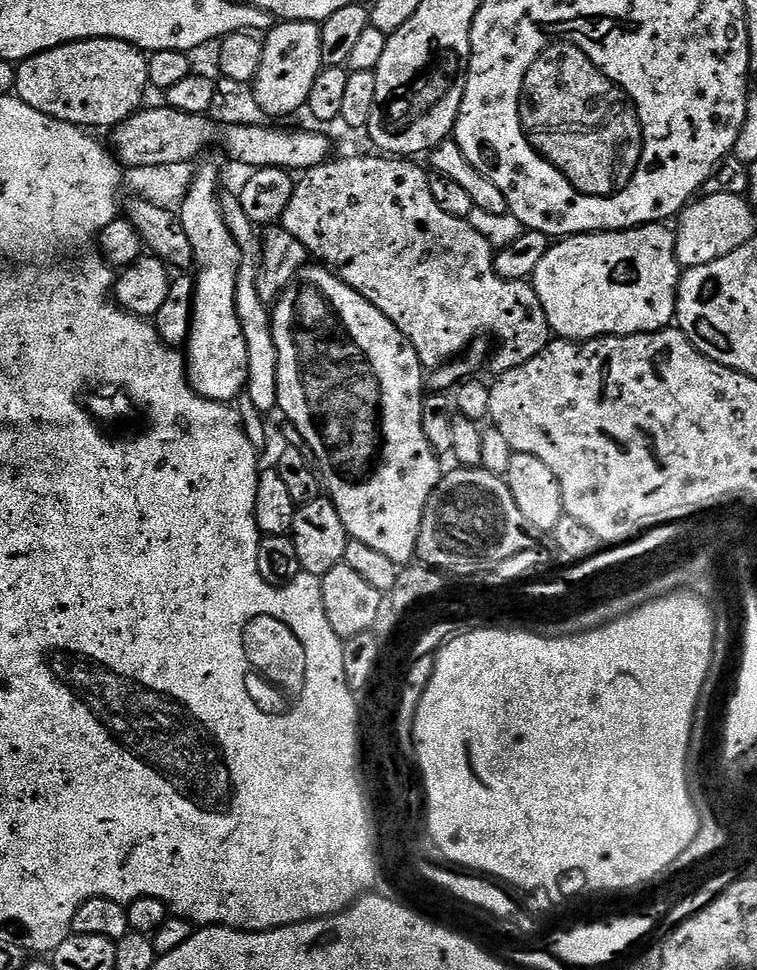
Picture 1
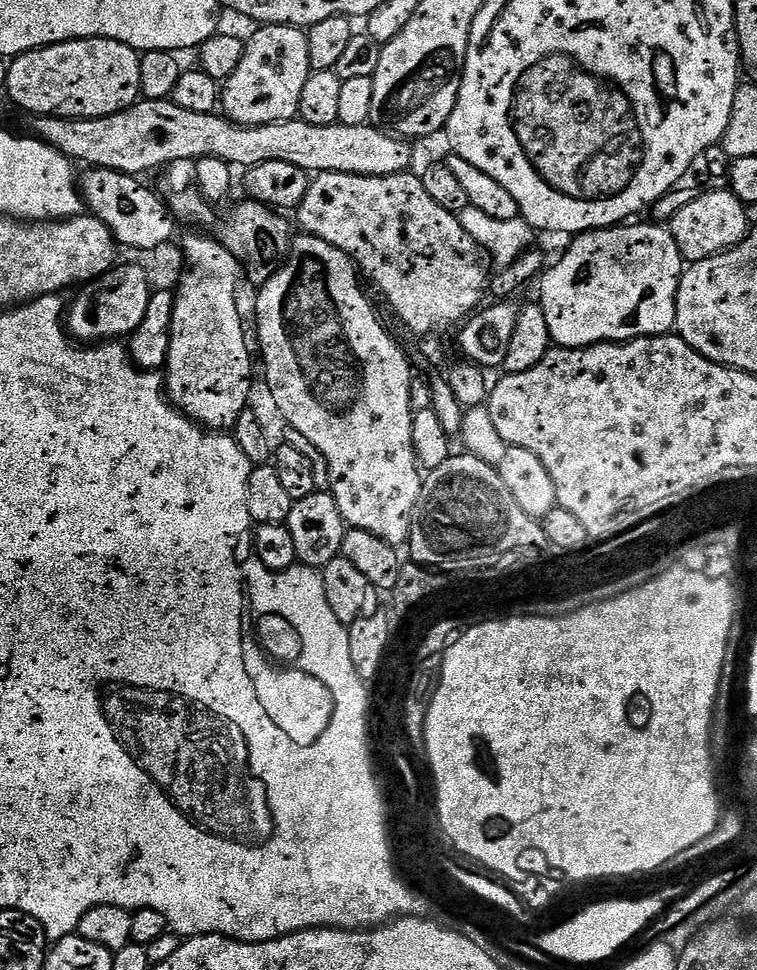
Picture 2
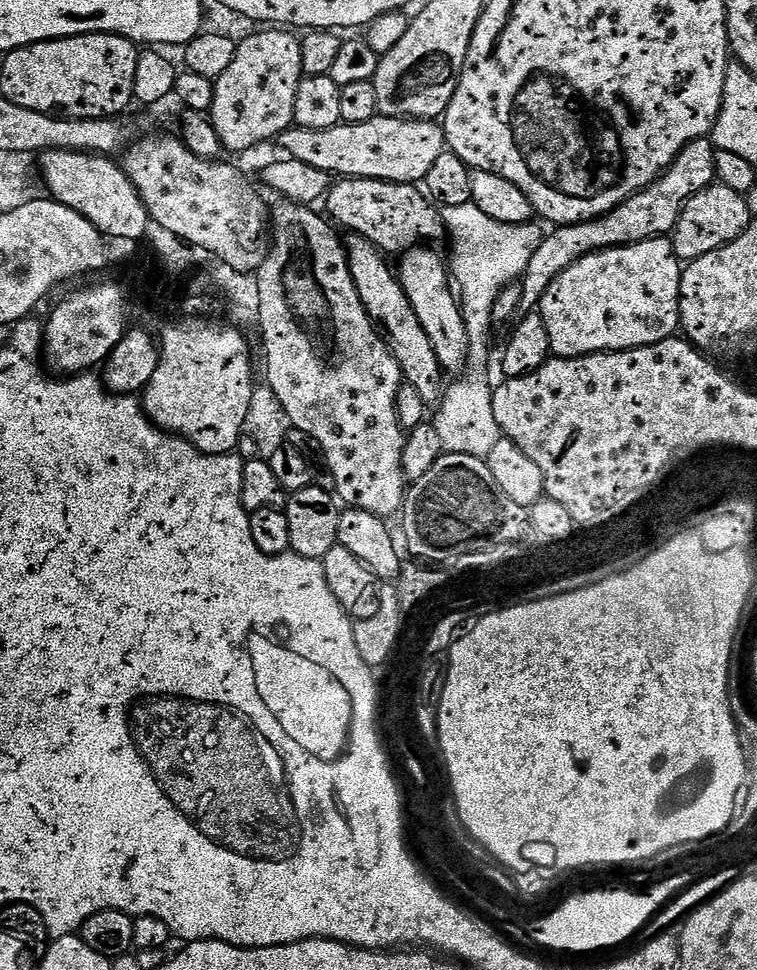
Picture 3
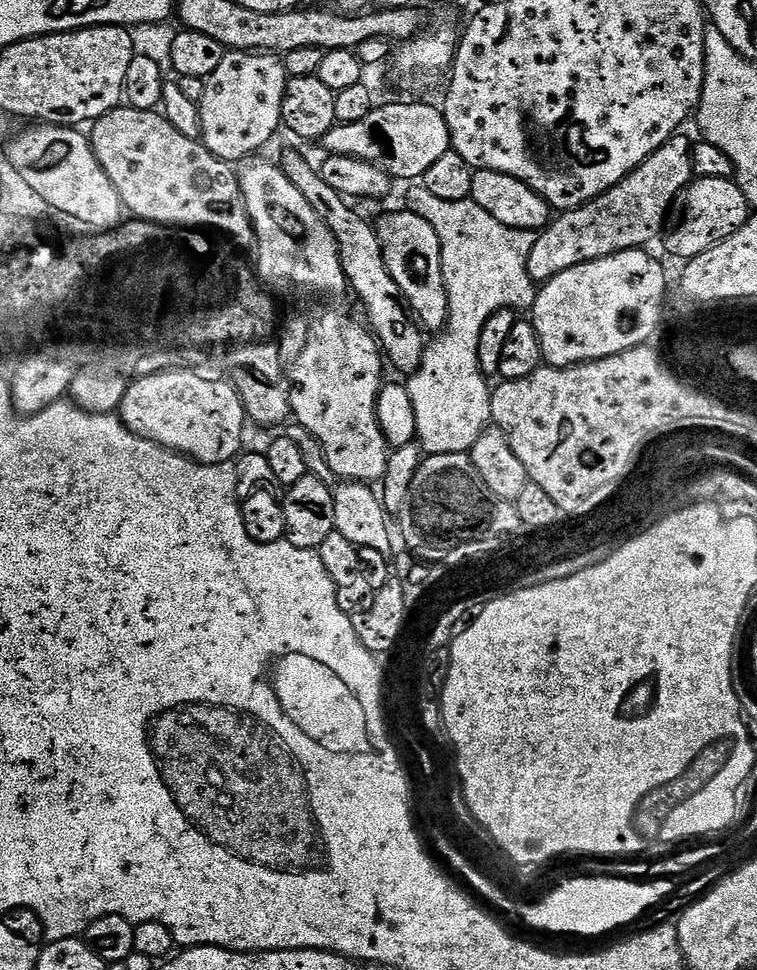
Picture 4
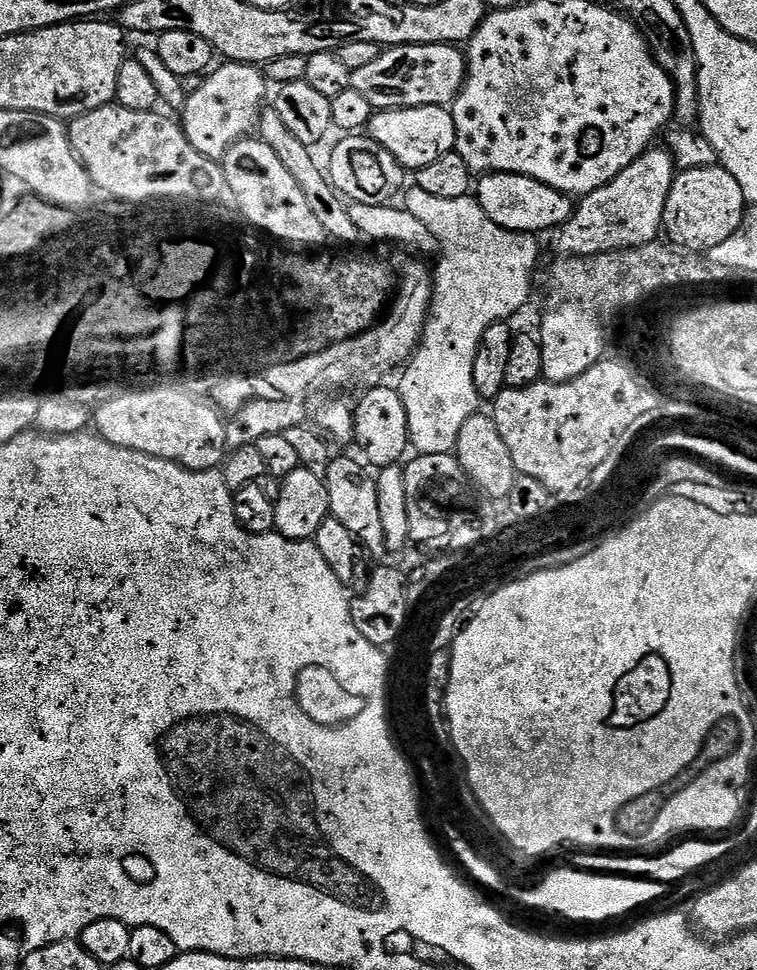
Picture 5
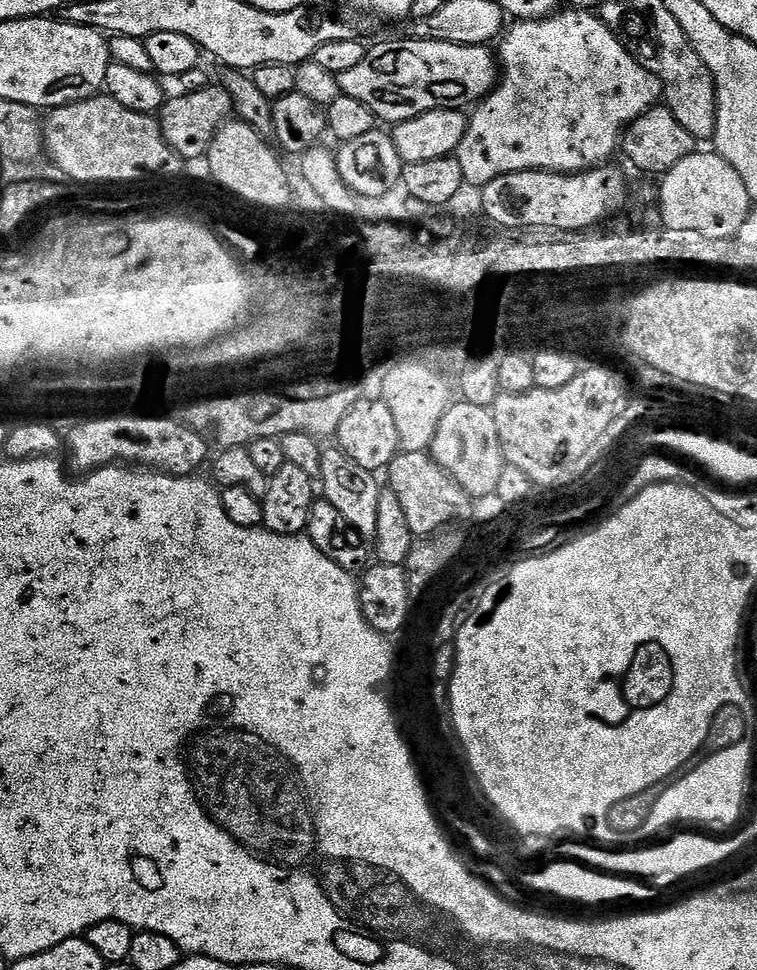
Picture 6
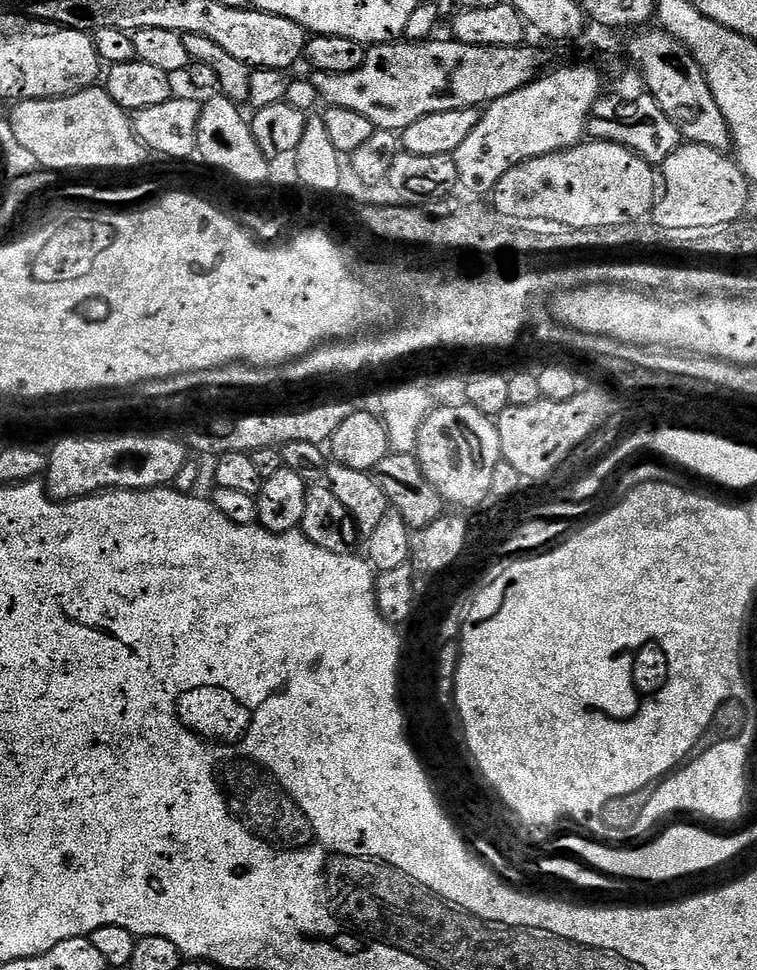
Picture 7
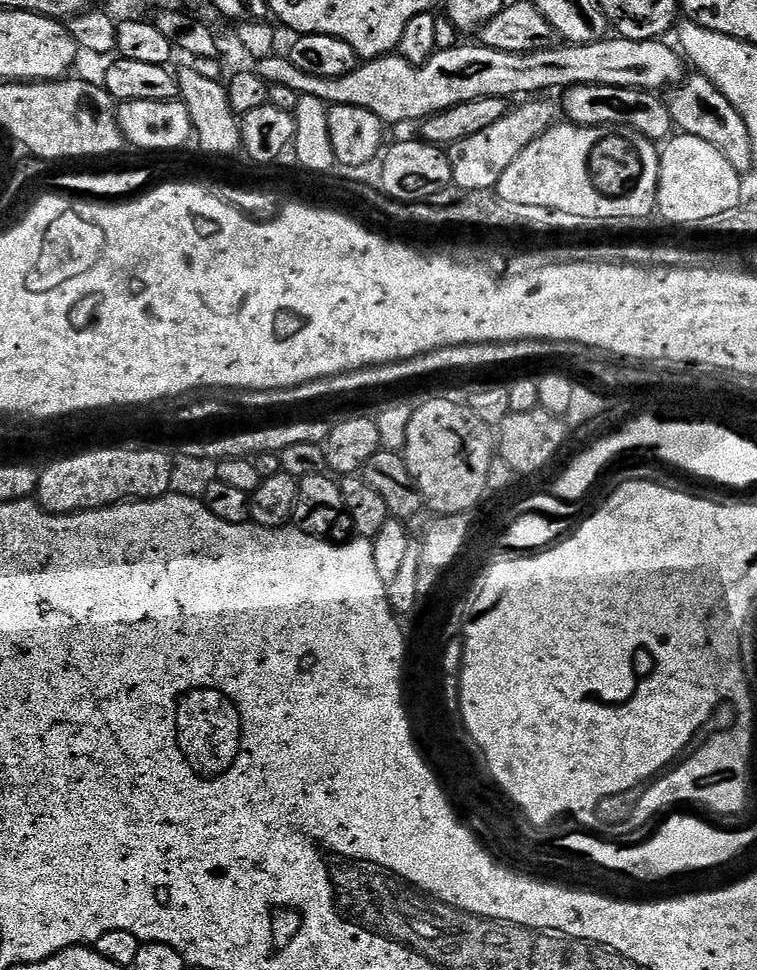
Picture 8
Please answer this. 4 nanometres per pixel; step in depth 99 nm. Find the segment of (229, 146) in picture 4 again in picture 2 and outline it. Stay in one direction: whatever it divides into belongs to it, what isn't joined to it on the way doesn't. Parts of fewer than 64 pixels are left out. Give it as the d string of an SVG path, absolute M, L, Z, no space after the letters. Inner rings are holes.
M265 24L255 29L252 37L247 37L242 54L242 62L230 74L228 80L223 81L220 93L219 107L223 115L243 128L266 126L283 120L295 120L300 115L299 102L302 100L302 90L313 70L310 66L310 48L308 33L303 28L296 28L293 24Z

